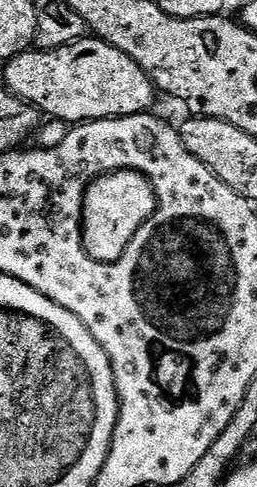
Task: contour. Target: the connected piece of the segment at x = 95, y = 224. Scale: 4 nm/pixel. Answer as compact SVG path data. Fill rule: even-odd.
M113 171L108 175L101 175L84 195L81 223L84 251L99 263L116 263L137 235L138 229L155 211L156 195L144 175L137 171Z

